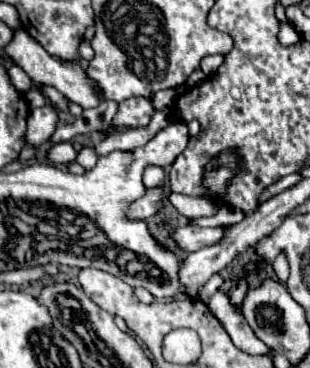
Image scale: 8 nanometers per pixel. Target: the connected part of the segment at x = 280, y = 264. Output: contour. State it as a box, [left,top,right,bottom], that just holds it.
[272,255,288,283]

